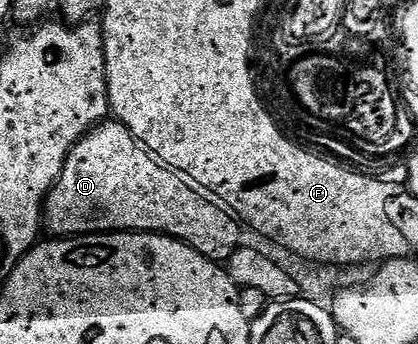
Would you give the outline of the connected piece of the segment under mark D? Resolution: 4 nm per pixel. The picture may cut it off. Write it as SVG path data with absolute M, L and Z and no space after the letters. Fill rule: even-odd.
M104 120L95 126L69 152L55 187L47 193L41 215L42 225L48 235L55 238L82 238L85 234L113 234L138 232L141 234L166 234L187 246L192 246L210 262L226 264L239 247L241 223L227 207L209 194L191 185L182 174L167 169L152 158L135 137L122 124Z

